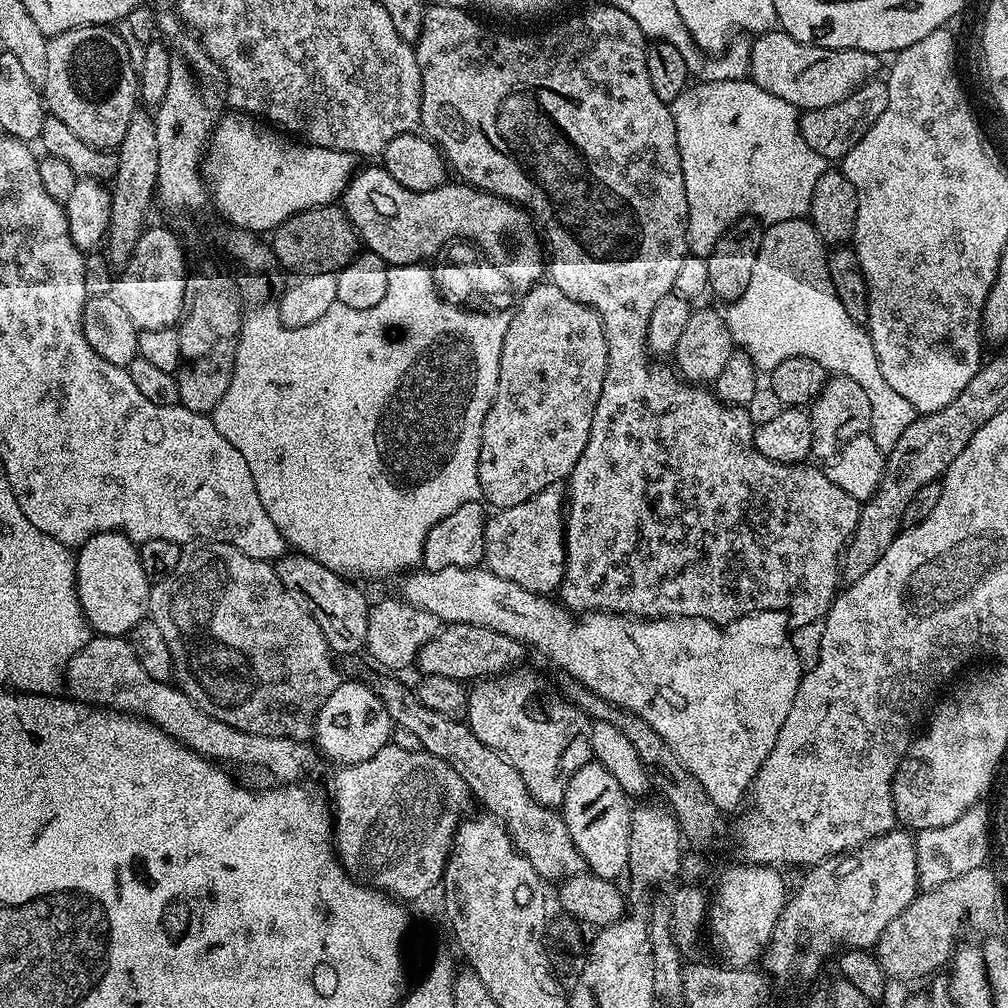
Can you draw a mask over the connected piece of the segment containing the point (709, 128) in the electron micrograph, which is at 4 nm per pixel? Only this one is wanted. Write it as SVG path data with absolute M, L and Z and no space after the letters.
M733 78L730 80L706 80L693 83L685 88L684 92L673 100L671 105L672 117L674 118L674 130L678 142L678 154L682 158L682 178L686 182L686 202L688 203L688 251L694 257L708 257L714 250L718 238L722 238L724 231L734 222L745 218L759 220L765 225L786 222L787 220L798 220L808 216L810 210L810 198L814 198L814 185L822 174L829 171L829 161L822 154L810 150L806 146L806 138L800 133L800 112L790 102L770 94L770 90L762 90L751 78Z

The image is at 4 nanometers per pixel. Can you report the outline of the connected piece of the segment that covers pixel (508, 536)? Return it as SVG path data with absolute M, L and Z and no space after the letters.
M560 484L546 486L546 490L518 502L518 506L493 511L484 525L483 563L488 571L514 582L514 586L522 586L522 590L555 593L564 577L565 515L566 492Z

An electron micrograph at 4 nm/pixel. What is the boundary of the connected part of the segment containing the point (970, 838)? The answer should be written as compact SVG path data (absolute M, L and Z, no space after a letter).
M985 803L975 804L970 810L966 810L962 816L950 822L948 826L932 827L930 830L919 831L915 835L916 857L918 858L918 870L920 885L923 889L936 888L951 879L960 878L967 871L976 870L987 863L988 852L991 853L991 811Z

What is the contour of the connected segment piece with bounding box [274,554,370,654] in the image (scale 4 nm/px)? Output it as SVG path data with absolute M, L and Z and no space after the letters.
M285 554L275 561L274 567L278 578L282 578L282 586L286 586L286 590L310 610L333 653L356 652L365 647L370 600L364 597L362 589L347 584L341 573L330 570L312 556Z

